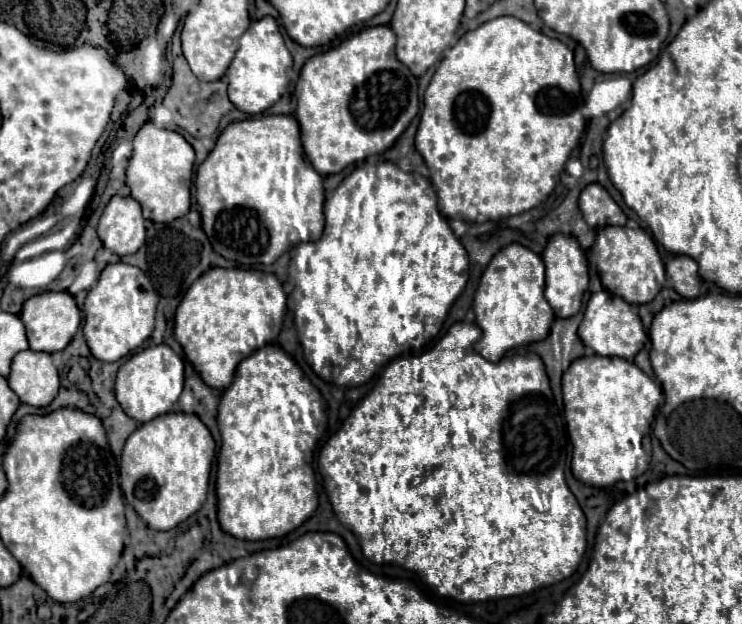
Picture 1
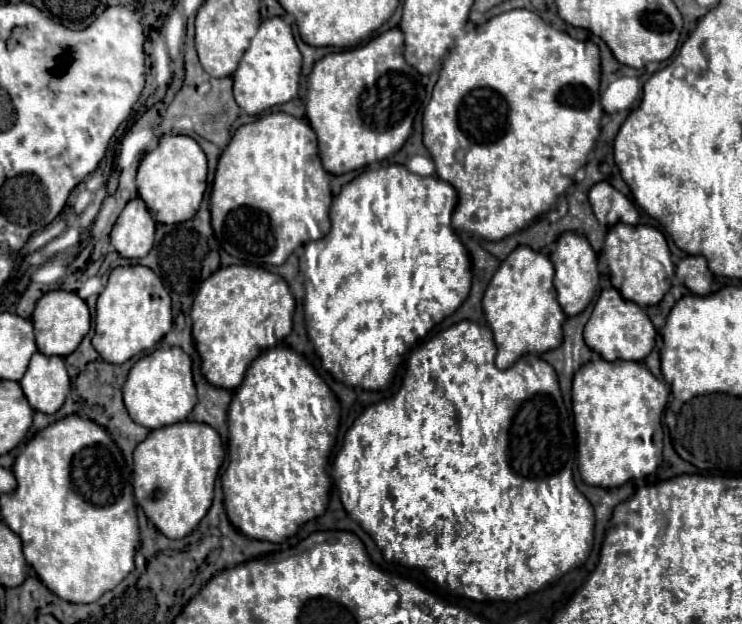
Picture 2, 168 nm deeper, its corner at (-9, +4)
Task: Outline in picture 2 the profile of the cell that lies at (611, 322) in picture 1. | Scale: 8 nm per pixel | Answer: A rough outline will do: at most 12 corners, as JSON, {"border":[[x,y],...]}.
{"border":[[602,290],[584,328],[604,360],[642,362],[654,348],[648,314]]}

